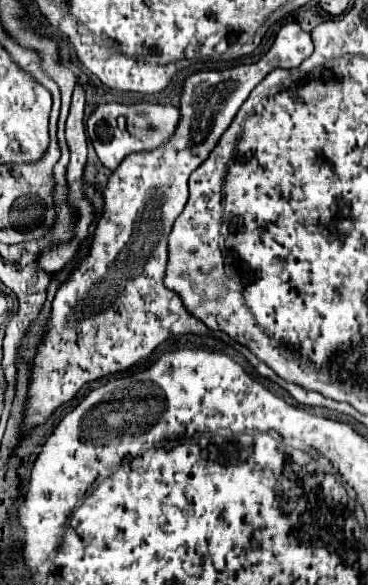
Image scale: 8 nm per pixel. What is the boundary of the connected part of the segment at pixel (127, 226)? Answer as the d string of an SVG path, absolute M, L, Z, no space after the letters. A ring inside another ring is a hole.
M285 24L277 36L269 52L255 63L240 64L235 68L219 70L219 72L195 72L185 78L179 98L179 126L173 136L153 148L133 152L111 172L107 186L103 190L103 212L95 226L93 240L89 246L89 254L79 262L79 266L69 274L65 282L61 282L51 316L47 320L47 332L39 340L35 348L35 356L29 364L29 390L25 400L25 418L23 418L23 434L33 428L45 424L51 414L65 402L69 402L83 384L91 380L99 380L103 376L127 370L141 358L147 358L161 342L179 334L211 334L209 328L195 316L187 312L177 292L165 288L165 268L167 268L167 238L173 228L175 218L183 212L189 190L187 180L191 172L201 166L209 152L219 142L221 134L229 128L241 104L247 100L251 90L275 68L295 68L313 52L313 42L307 32L301 30L299 24Z

